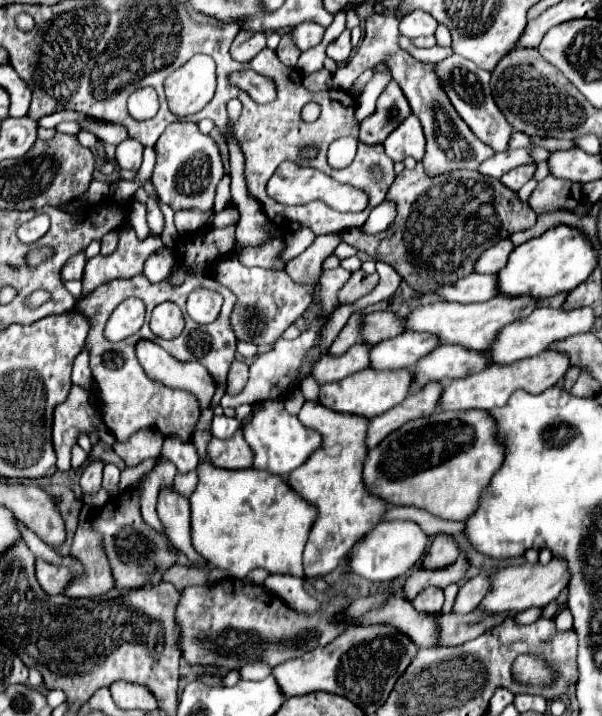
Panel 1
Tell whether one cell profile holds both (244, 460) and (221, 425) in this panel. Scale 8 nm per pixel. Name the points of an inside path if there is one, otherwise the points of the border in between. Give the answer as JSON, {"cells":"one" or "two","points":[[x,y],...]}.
{"cells":"two","points":[[214,437],[219,438],[220,440],[227,440],[228,438],[231,438],[240,429]]}

